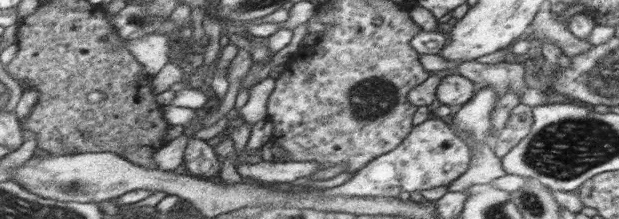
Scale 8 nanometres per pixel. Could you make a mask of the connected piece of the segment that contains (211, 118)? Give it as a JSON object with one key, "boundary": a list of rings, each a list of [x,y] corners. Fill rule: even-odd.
{"boundary":[[[238,48],[237,55],[230,62],[230,69],[227,73],[229,86],[220,107],[217,111],[212,111],[212,114],[210,113],[202,118],[207,127],[212,126],[234,108],[240,85],[243,83],[243,78],[247,76],[247,72],[251,69],[251,62],[250,52],[243,48]]]}

